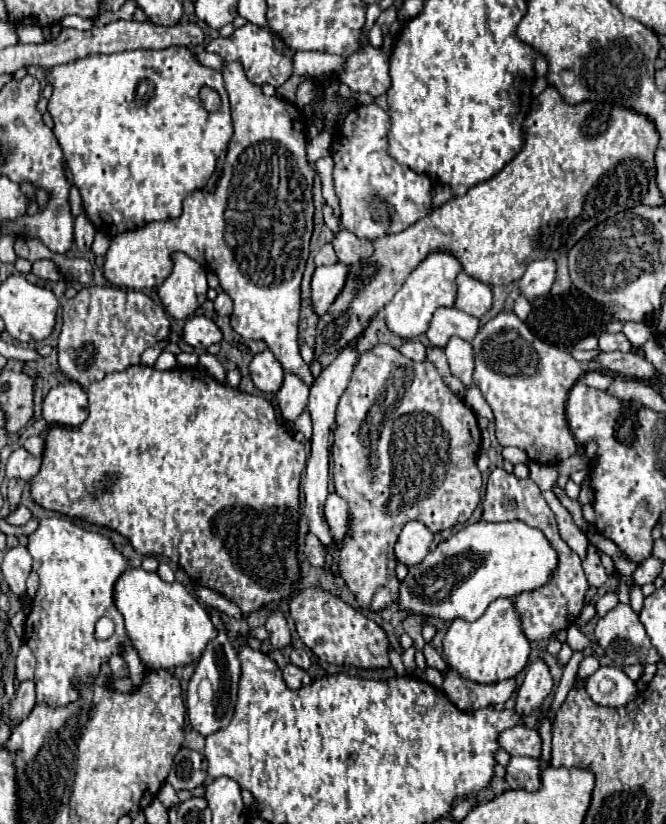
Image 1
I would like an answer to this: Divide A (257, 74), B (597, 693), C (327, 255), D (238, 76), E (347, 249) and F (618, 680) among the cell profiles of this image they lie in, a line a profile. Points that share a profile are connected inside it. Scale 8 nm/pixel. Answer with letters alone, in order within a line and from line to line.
A
B F
C
D
E

